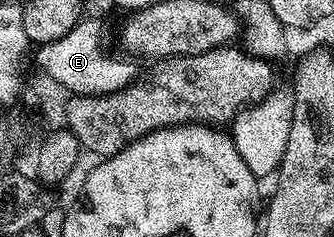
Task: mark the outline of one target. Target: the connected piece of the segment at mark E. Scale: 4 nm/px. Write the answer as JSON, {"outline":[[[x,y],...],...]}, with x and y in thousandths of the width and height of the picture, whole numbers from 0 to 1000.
{"outline":[[[246,89],[189,156],[162,181],[138,181],[120,203],[111,249],[129,300],[177,342],[207,384],[210,405],[225,401],[329,401],[398,346],[404,295],[386,266],[362,249],[335,249],[314,232],[302,207],[302,131],[278,97]]]}

